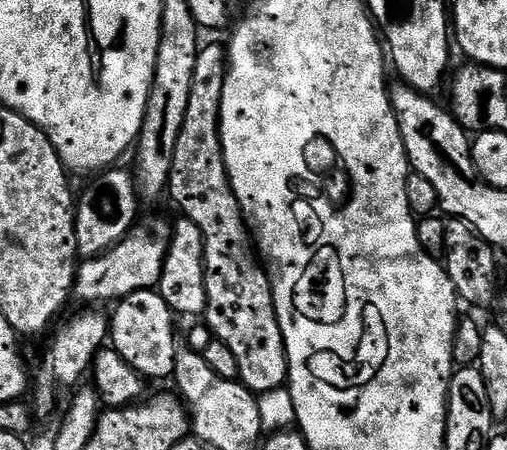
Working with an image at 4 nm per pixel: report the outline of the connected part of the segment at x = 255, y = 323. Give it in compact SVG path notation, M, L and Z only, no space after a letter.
M202 43L195 58L195 74L191 77L191 98L187 102L187 118L183 118L183 130L179 130L179 142L175 142L175 158L171 162L168 199L177 203L180 215L195 222L203 234L205 243L205 281L207 282L207 306L203 313L203 323L213 331L214 337L235 354L239 362L237 379L254 394L270 392L286 387L289 379L287 350L283 342L283 330L273 301L273 281L269 279L266 265L255 251L255 241L241 213L235 190L229 181L225 155L221 149L221 99L225 76L229 73L229 54L224 43Z

